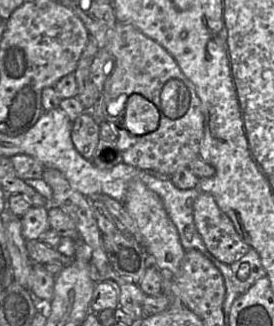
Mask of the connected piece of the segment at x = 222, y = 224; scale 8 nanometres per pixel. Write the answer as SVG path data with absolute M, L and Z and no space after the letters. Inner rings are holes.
M199 193L194 202L193 215L205 246L219 261L231 265L252 249L212 195Z

